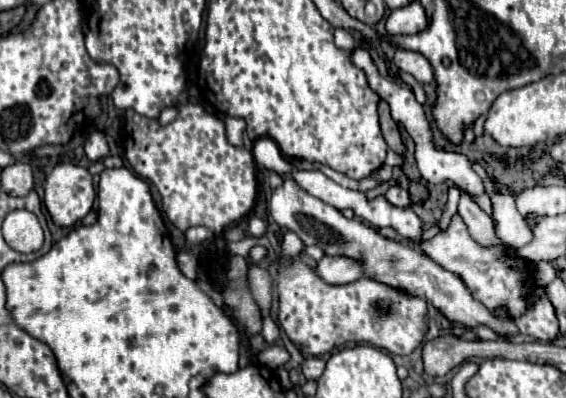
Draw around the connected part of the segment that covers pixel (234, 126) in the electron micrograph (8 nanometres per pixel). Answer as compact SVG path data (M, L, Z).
M223 116L223 122L227 126L229 142L235 146L243 146L243 132L245 132L247 124L241 118L231 118L231 116Z

